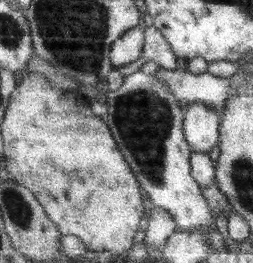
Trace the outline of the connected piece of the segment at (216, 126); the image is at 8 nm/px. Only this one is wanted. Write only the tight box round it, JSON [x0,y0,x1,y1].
[184,103,220,154]

